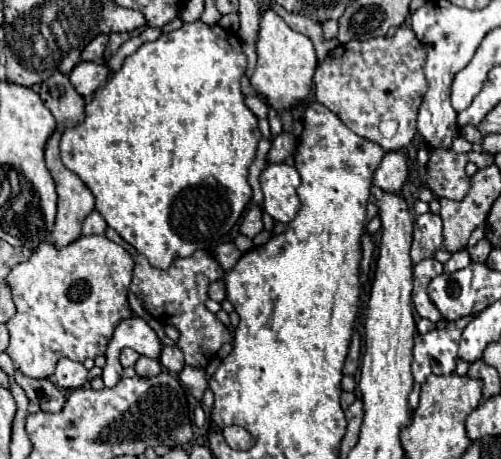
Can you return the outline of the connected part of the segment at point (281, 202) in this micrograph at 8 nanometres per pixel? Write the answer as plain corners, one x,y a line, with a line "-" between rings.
268,164
260,176
260,184
264,192
264,210
276,222
292,222
300,210
300,200
296,196
300,176
296,168
288,164

